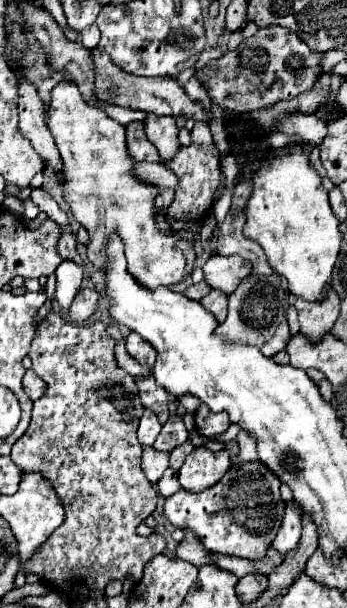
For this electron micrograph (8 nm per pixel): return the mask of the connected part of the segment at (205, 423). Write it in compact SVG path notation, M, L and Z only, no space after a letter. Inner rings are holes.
M200 405L198 411L194 413L196 417L196 429L204 435L204 437L216 437L220 433L224 433L228 427L230 427L230 419L228 419L228 413L222 411L222 413L212 413L208 409L208 405Z

